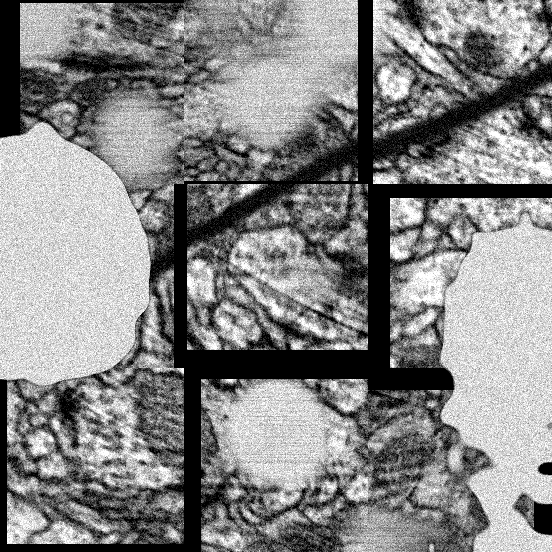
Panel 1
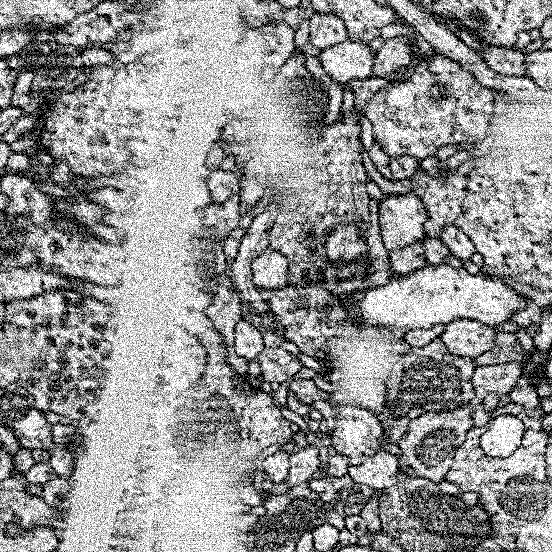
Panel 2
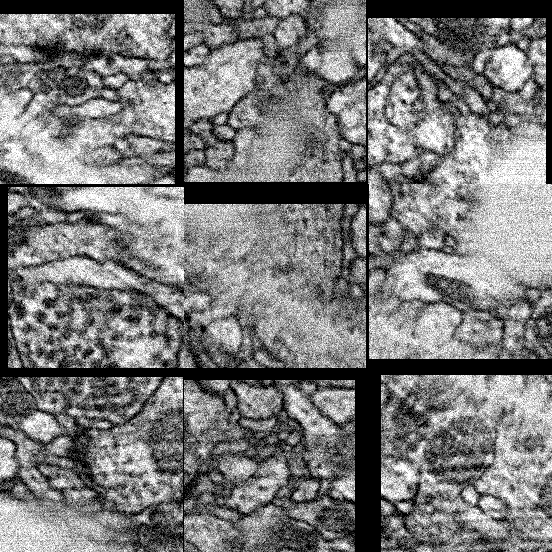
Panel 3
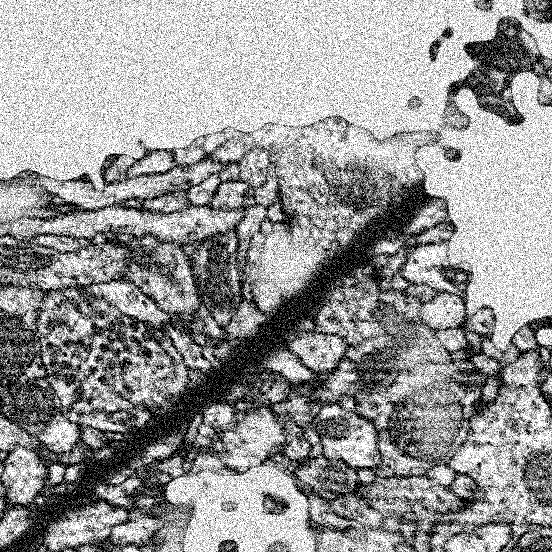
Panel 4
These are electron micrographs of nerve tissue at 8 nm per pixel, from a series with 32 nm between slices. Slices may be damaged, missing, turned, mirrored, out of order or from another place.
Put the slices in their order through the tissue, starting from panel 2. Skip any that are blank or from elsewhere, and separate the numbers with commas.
2, 1, 3, 4

